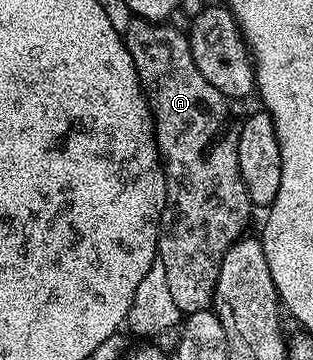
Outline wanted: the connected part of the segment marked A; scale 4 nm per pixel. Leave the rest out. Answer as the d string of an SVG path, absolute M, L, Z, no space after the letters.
M134 18L128 24L124 37L136 64L142 93L154 117L158 154L166 173L166 207L162 213L162 229L158 231L157 261L164 264L164 276L168 276L168 289L172 291L172 301L176 303L179 315L185 316L211 309L220 264L232 244L247 233L252 203L240 176L240 156L236 156L239 123L230 122L227 98L212 88L212 84L204 80L200 68L196 68L189 37L170 25L174 24Z

